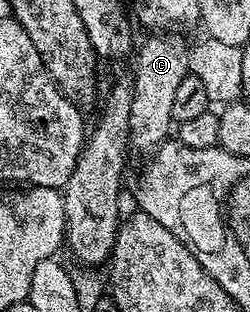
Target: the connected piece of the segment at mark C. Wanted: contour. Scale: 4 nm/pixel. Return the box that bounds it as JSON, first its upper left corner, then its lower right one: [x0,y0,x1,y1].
[129,34,191,153]

